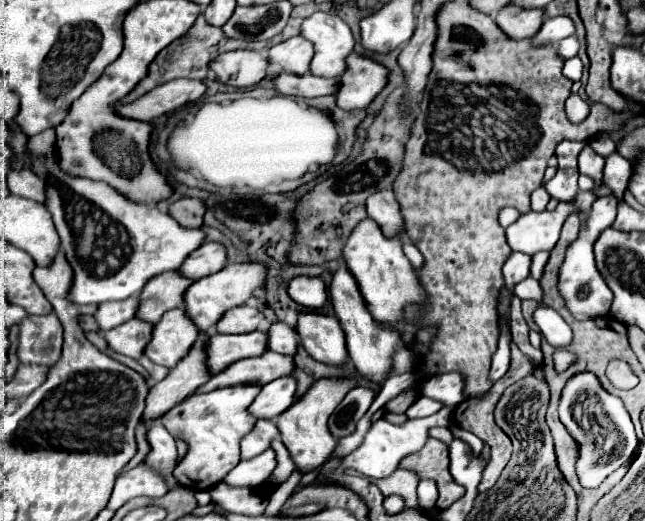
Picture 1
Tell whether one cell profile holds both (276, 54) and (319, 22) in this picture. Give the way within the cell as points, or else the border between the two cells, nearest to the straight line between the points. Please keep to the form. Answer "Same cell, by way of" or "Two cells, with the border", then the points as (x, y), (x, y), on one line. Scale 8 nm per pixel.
Two cells, with the border (301, 34), (305, 38), (308, 38), (310, 41), (312, 41), (312, 43), (314, 44), (315, 55), (311, 62), (311, 72)

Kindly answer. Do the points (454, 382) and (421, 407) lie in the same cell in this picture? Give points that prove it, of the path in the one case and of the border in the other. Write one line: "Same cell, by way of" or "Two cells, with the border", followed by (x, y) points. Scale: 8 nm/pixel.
Two cells, with the border (418, 395), (428, 396), (430, 399), (442, 402), (445, 406)

